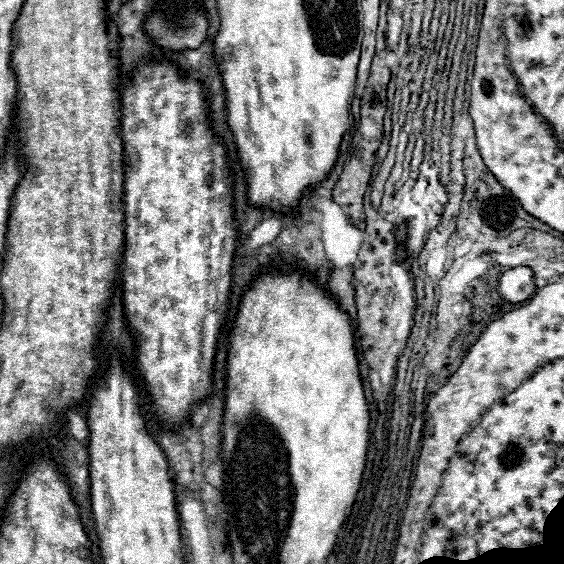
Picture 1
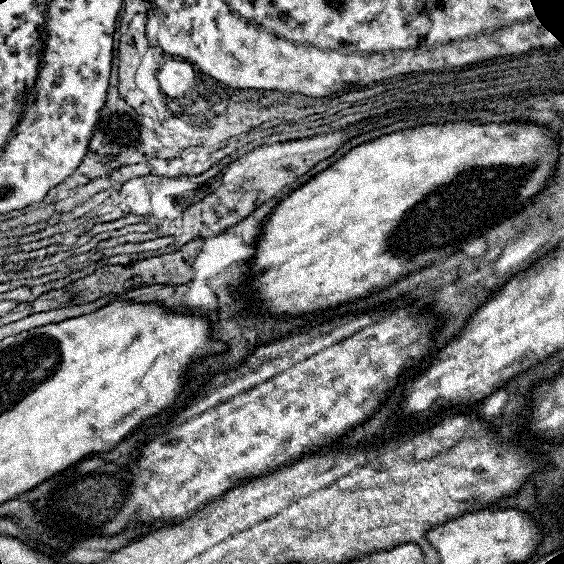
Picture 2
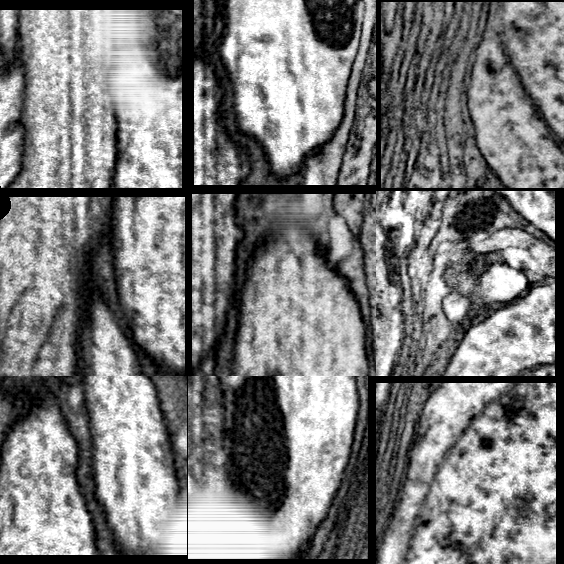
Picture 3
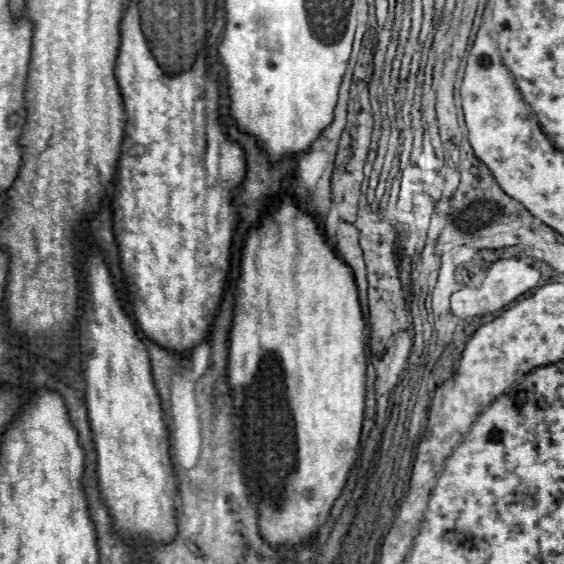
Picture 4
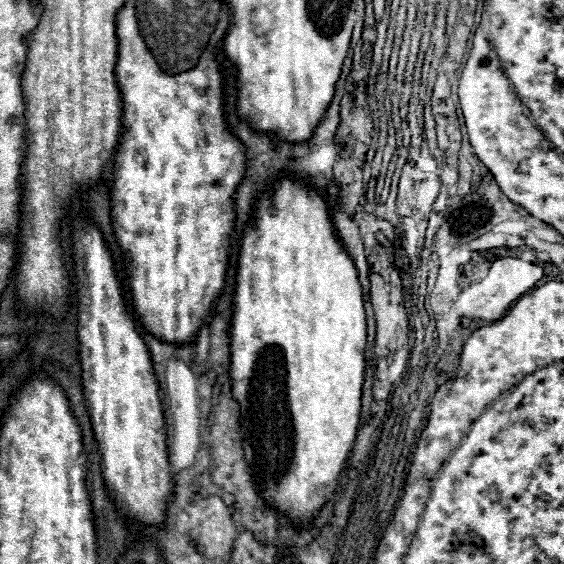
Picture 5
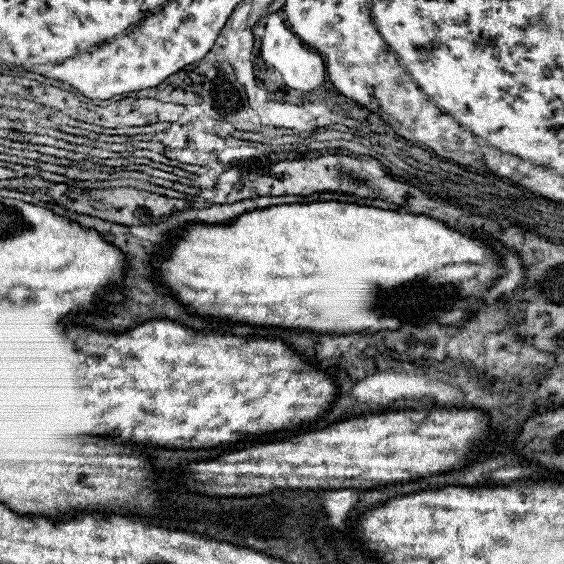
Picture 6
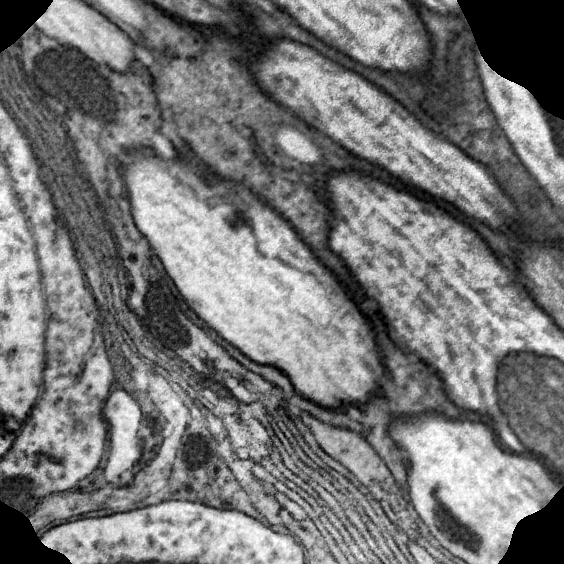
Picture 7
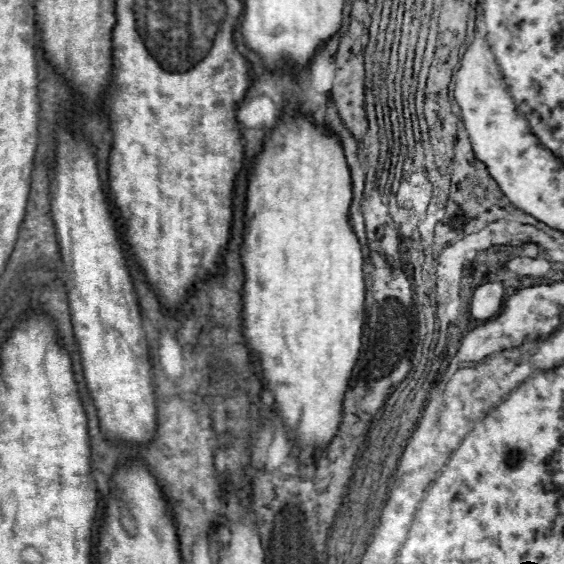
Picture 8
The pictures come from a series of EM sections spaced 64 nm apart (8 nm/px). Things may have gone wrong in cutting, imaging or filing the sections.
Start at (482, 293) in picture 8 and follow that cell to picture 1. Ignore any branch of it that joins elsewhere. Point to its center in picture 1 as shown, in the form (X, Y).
(516, 286)

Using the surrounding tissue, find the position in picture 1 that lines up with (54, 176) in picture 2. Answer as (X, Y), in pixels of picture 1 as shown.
(480, 133)

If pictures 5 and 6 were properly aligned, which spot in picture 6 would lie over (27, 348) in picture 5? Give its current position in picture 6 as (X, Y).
(346, 539)

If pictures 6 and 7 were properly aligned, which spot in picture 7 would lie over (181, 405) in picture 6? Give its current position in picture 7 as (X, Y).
(440, 264)

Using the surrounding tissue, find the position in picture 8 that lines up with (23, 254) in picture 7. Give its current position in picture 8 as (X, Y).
(448, 483)

